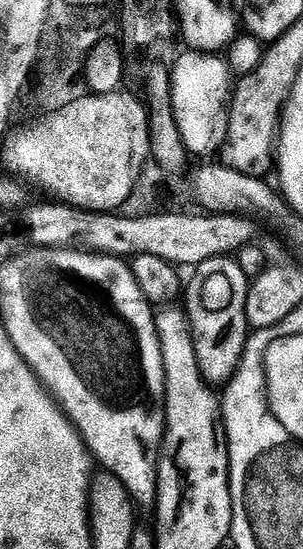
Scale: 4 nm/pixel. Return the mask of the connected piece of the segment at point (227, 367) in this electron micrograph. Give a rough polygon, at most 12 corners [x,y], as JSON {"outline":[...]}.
{"outline":[[230,256],[193,267],[184,309],[206,383],[238,371],[251,279]]}

